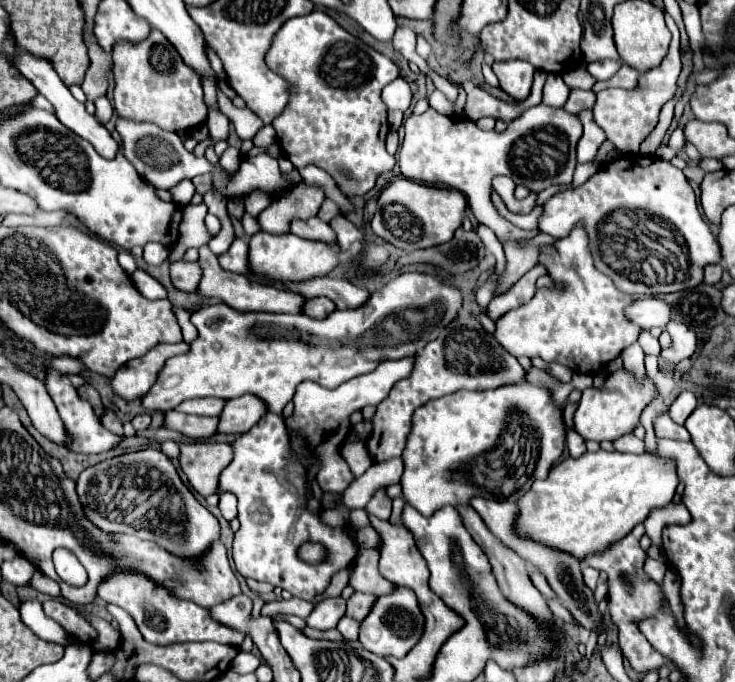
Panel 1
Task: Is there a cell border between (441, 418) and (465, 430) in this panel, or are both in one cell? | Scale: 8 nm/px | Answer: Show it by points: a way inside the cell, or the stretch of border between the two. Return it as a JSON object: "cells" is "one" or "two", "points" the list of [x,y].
{"cells":"one","points":[[453,424]]}

